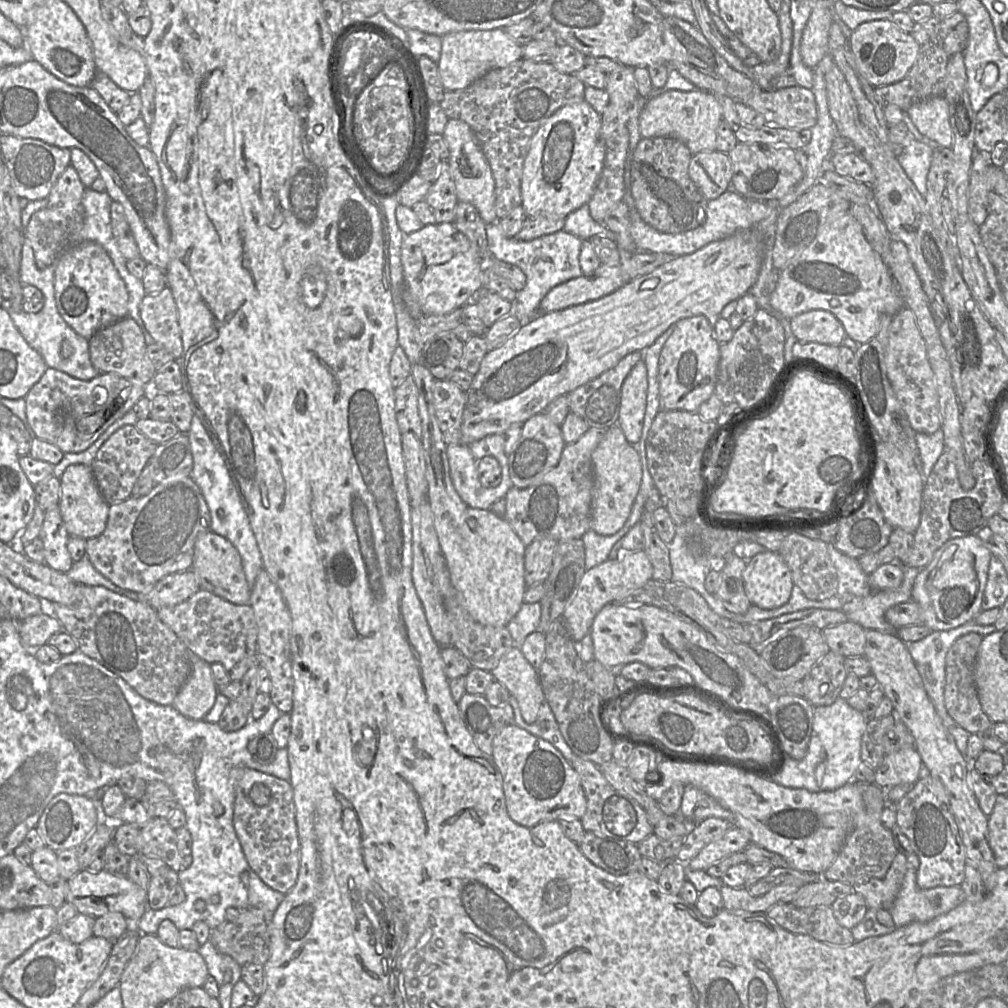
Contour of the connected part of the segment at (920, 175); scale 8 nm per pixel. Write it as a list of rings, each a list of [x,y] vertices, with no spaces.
[[[914,140],[902,147],[901,153],[896,153],[900,165],[922,195],[926,193],[934,151],[933,146]]]

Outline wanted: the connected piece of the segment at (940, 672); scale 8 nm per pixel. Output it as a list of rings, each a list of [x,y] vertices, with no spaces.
[[[965,623],[954,629],[933,631],[928,636],[921,640],[907,643],[908,650],[916,664],[916,667],[921,675],[924,688],[932,701],[938,715],[941,717],[943,724],[949,730],[949,727],[956,726],[956,722],[948,714],[944,703],[944,688],[945,688],[945,660],[946,654],[952,644],[962,635],[970,632],[978,633],[982,636],[989,635],[997,630],[992,625],[977,625],[974,623]]]

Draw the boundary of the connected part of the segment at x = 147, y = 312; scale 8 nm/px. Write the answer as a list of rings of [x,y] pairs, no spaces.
[[[169,287],[143,298],[139,306],[139,318],[142,328],[154,342],[161,344],[174,358],[181,356],[183,343],[178,309]]]

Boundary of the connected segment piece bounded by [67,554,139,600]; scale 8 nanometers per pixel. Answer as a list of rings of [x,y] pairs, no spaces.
[[[86,554],[81,559],[73,563],[70,570],[67,572],[67,575],[77,584],[104,587],[132,600],[139,600],[138,593],[116,586],[101,573],[99,573]]]

